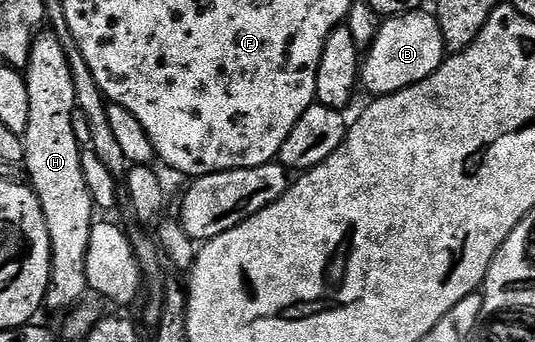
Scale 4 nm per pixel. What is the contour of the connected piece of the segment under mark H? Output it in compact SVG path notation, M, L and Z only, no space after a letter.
M40 32L33 38L24 79L30 92L30 124L26 124L26 132L22 136L22 166L28 169L27 181L42 204L42 216L46 216L52 253L52 271L44 306L68 312L81 305L85 301L84 294L89 293L86 248L90 244L94 207L90 190L82 177L82 143L74 136L72 127L72 113L77 109L74 81L67 54L55 34Z

